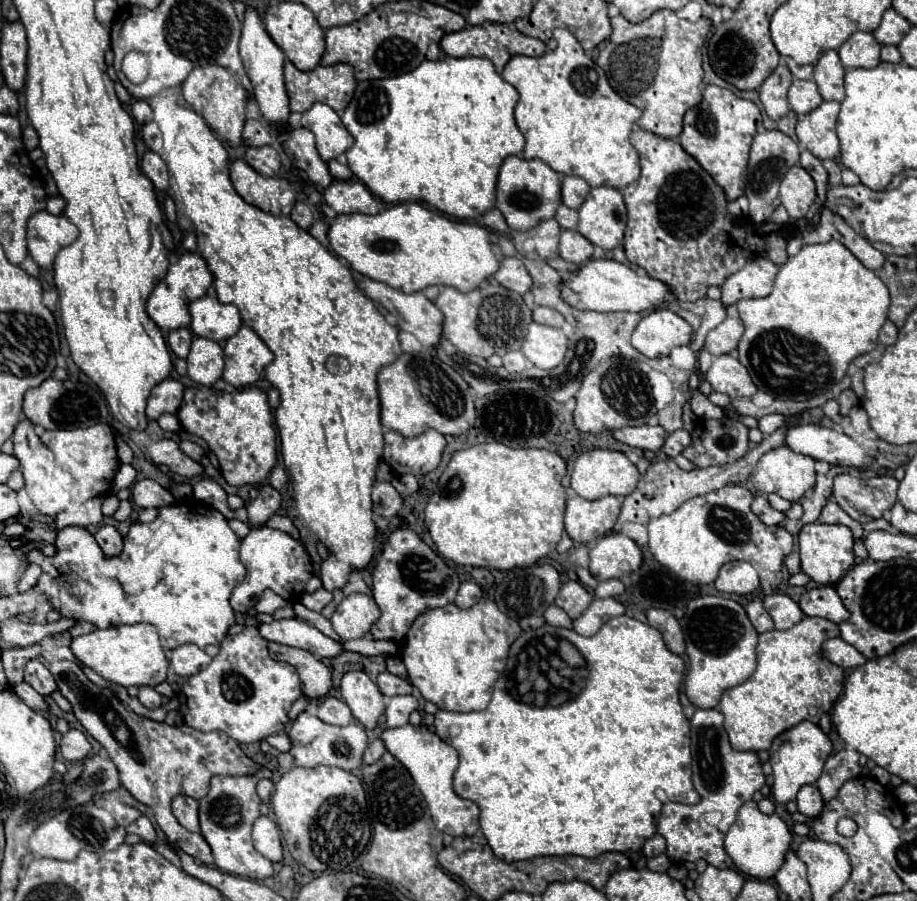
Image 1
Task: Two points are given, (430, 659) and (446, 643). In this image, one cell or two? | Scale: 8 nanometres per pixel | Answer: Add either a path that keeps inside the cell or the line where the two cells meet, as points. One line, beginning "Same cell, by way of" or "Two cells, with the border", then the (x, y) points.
Same cell, by way of (435, 648)

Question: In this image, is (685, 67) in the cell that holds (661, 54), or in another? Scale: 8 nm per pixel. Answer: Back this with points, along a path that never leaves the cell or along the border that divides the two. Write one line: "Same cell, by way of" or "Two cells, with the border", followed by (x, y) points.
Same cell, by way of (675, 56)

